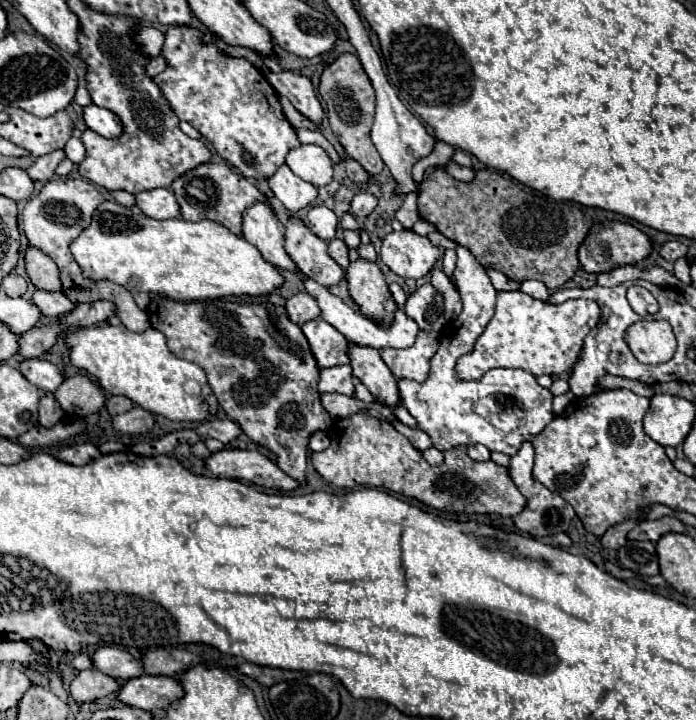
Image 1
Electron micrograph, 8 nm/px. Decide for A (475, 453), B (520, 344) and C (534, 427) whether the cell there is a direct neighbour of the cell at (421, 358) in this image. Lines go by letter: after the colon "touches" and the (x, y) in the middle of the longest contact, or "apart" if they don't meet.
A: apart
B: apart
C: touches (429, 366)

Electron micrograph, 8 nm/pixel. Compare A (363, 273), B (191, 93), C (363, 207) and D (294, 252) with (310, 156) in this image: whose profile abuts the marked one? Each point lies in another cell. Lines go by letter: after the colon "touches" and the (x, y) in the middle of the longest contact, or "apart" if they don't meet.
A: apart
B: touches (289, 150)
C: apart
D: apart

